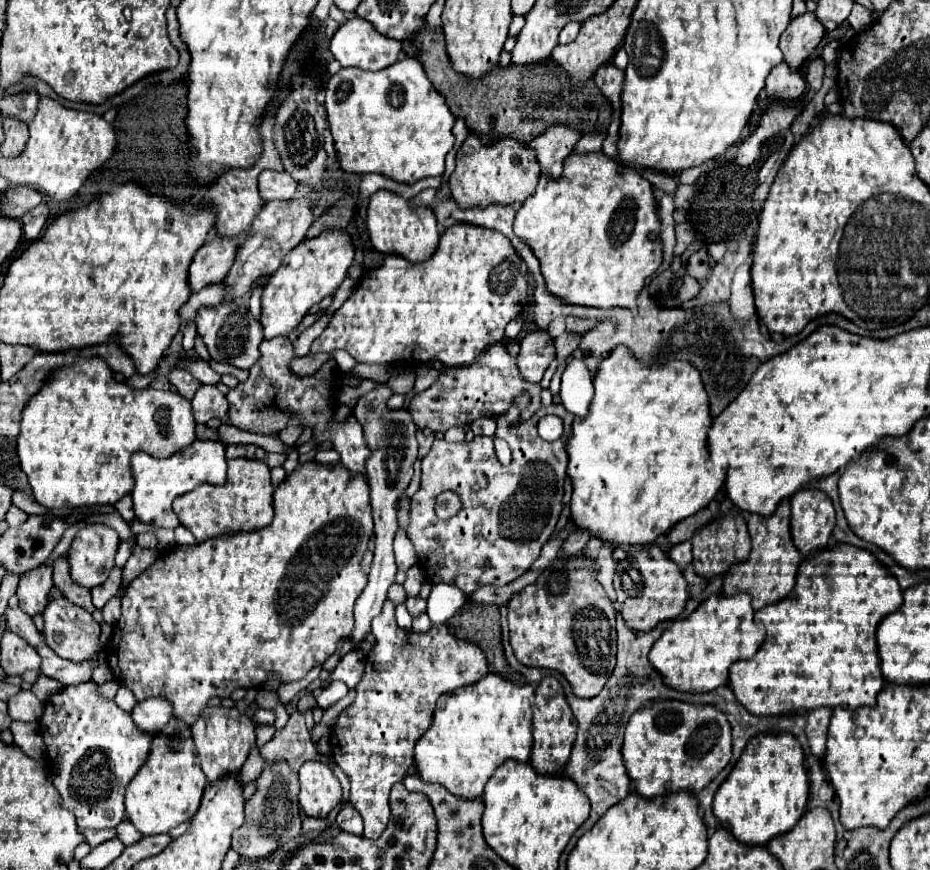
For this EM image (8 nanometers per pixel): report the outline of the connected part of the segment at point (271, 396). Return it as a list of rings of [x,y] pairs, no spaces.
[[[289,337],[279,339],[263,339],[261,343],[261,359],[255,367],[251,367],[249,379],[239,383],[235,389],[229,391],[229,411],[227,421],[243,431],[261,433],[261,435],[279,435],[293,419],[301,421],[303,427],[313,429],[313,439],[317,443],[331,441],[333,449],[341,455],[341,463],[351,473],[365,473],[365,461],[369,457],[369,447],[363,439],[363,429],[359,421],[349,415],[343,421],[335,419],[335,409],[339,405],[337,391],[339,385],[333,385],[339,377],[337,361],[331,359],[323,363],[319,371],[307,377],[299,377],[291,371],[291,361],[295,359],[295,347]]]

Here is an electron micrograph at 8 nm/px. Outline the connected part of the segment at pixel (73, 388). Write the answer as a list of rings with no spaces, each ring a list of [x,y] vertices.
[[[81,357],[77,359],[77,363],[73,363],[73,367],[67,367],[67,371],[51,371],[51,375],[47,375],[47,383],[43,383],[43,387],[39,387],[39,391],[27,401],[27,407],[23,409],[21,415],[21,433],[17,439],[17,451],[19,451],[19,461],[23,471],[29,477],[29,483],[33,487],[35,499],[53,511],[69,511],[73,507],[83,507],[83,505],[113,505],[117,503],[125,493],[129,493],[133,489],[133,479],[131,479],[131,455],[135,451],[147,451],[151,455],[173,455],[175,451],[191,445],[195,441],[195,417],[193,417],[193,409],[191,409],[191,401],[183,399],[177,391],[169,389],[169,391],[161,391],[161,389],[133,389],[127,383],[121,383],[115,379],[115,373],[111,371],[111,367],[107,365],[107,361],[103,357]]]

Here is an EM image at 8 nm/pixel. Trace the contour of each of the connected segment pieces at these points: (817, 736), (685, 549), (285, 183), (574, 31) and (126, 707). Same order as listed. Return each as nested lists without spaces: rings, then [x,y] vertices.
[[[819,707],[819,709],[807,713],[805,733],[809,737],[813,755],[817,755],[817,757],[823,757],[823,743],[827,741],[827,723],[831,721],[831,711],[833,709],[829,709],[829,707]]]
[[[691,541],[673,545],[671,551],[669,551],[669,557],[671,557],[675,563],[679,563],[681,569],[685,569],[685,567],[691,563]]]
[[[261,171],[259,175],[259,193],[261,199],[265,201],[273,201],[273,199],[281,199],[281,201],[289,201],[295,191],[297,191],[299,183],[295,183],[295,179],[291,179],[291,175],[277,173],[277,171]]]
[[[567,23],[561,33],[559,33],[559,43],[571,43],[577,35],[579,35],[579,29],[581,29],[581,23]]]
[[[122,685],[117,691],[115,702],[119,705],[119,707],[121,707],[121,709],[130,713],[136,705],[137,700],[133,692],[125,685]]]

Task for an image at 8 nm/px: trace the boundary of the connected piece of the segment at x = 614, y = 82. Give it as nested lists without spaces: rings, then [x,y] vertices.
[[[607,61],[595,71],[593,79],[603,91],[603,95],[611,101],[615,113],[621,113],[621,89],[625,83],[625,71],[615,67],[613,61]]]

